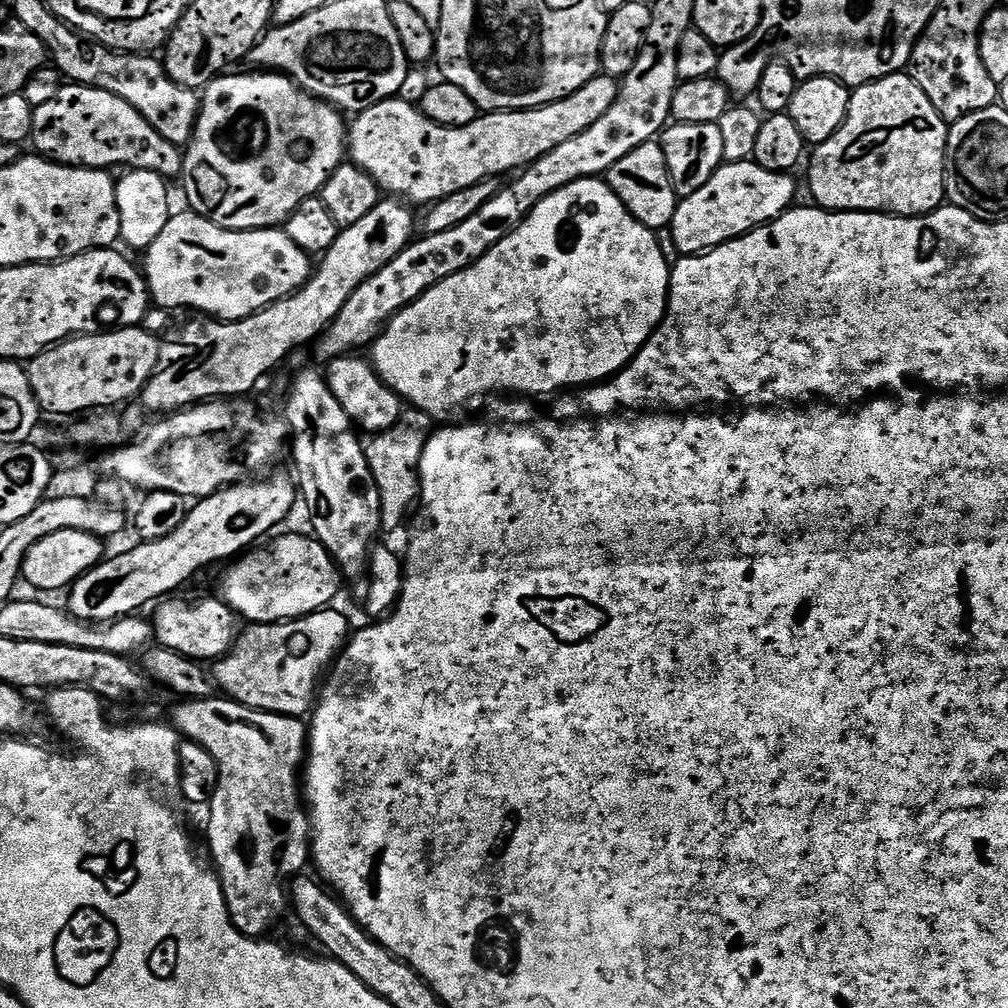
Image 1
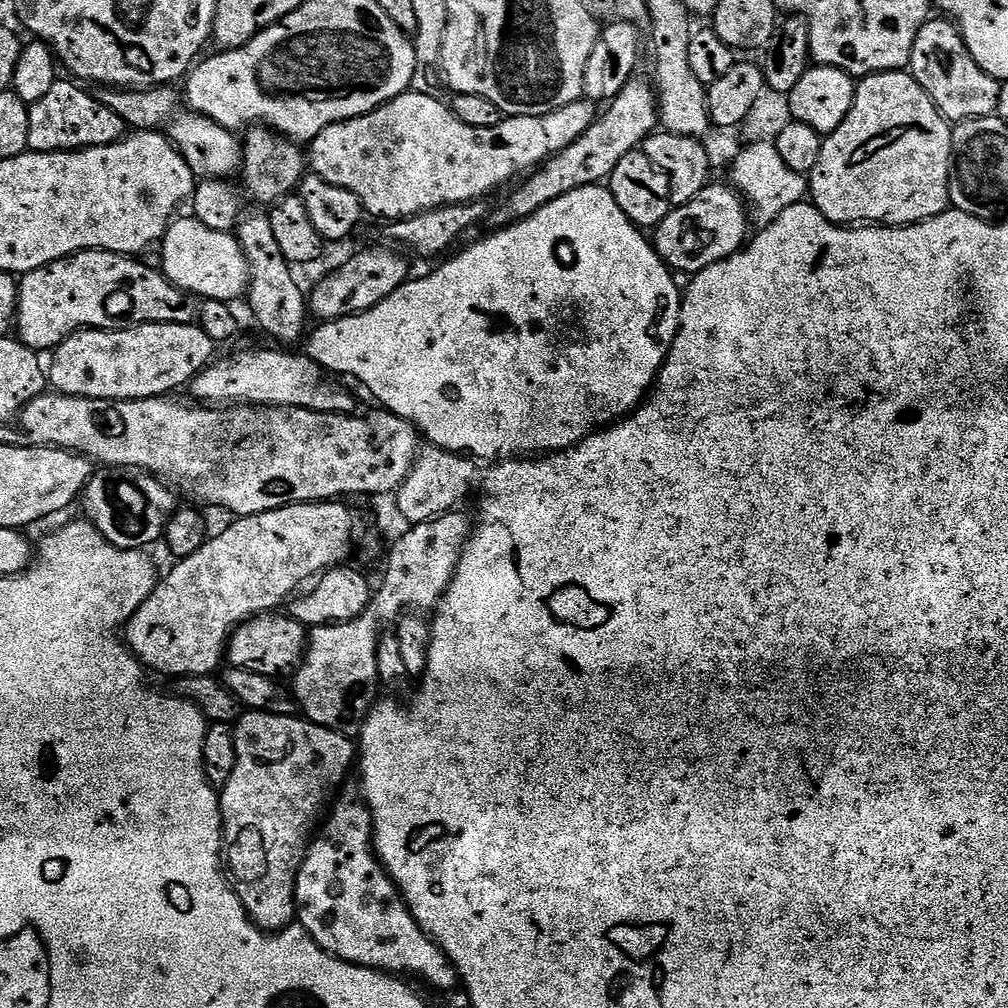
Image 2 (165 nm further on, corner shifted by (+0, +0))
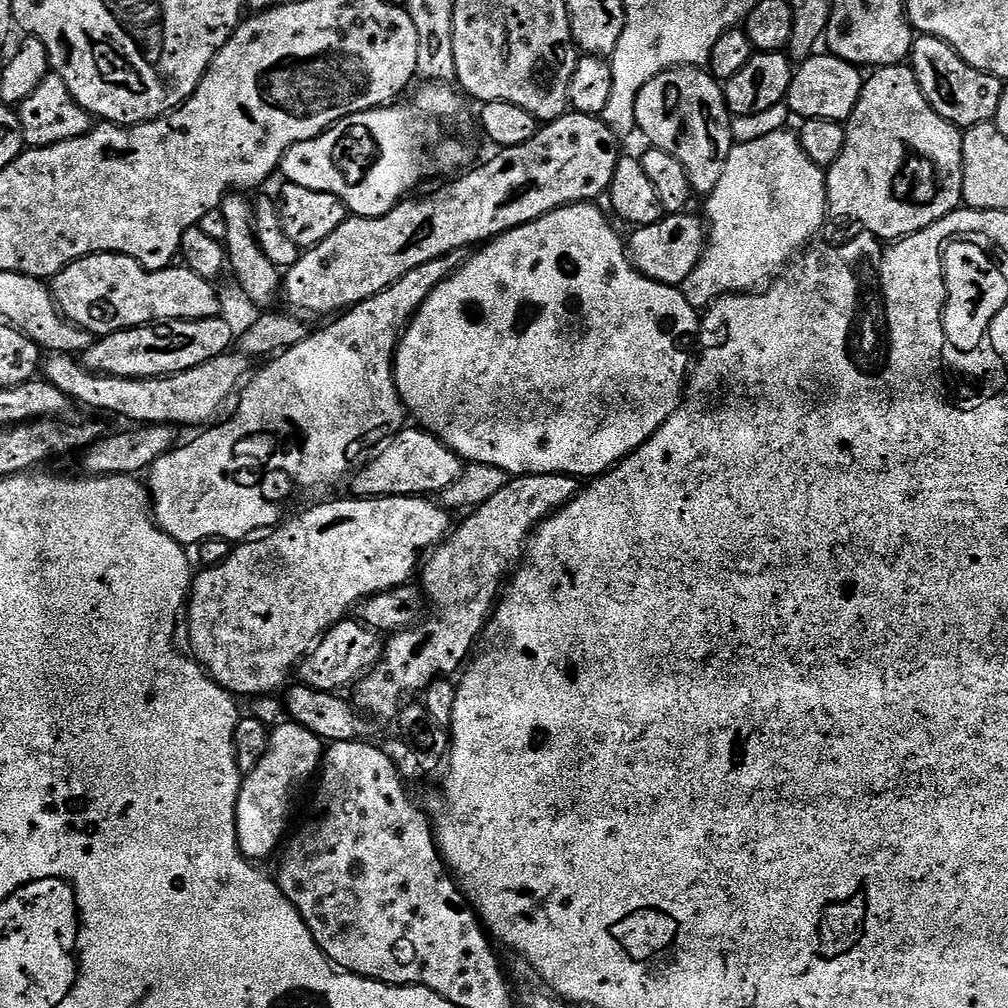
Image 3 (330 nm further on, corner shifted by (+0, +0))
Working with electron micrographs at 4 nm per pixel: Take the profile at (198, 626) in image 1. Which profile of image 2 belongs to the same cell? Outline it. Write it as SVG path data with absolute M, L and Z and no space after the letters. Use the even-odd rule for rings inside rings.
M280 614L254 616L232 631L226 649L226 660L231 667L276 678L281 675L279 672L291 673L299 665L308 647L309 629L292 619L291 615L276 615Z

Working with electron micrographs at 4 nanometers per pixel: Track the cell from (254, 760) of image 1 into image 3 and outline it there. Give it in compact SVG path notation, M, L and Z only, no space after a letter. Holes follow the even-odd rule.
M285 722L269 731L268 745L258 766L241 779L236 803L238 846L247 860L264 862L260 860L266 859L276 847L281 847L288 819L292 816L292 791L303 780L311 781L317 775L321 759L321 740L301 724Z

